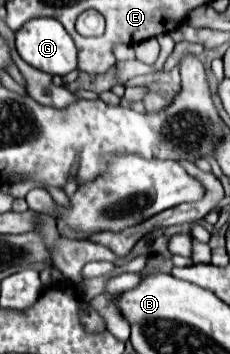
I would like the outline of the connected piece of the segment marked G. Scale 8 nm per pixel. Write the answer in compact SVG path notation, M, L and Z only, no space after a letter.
M32 19L20 31L16 31L16 49L20 57L50 75L66 75L76 69L76 45L66 29L56 19Z

